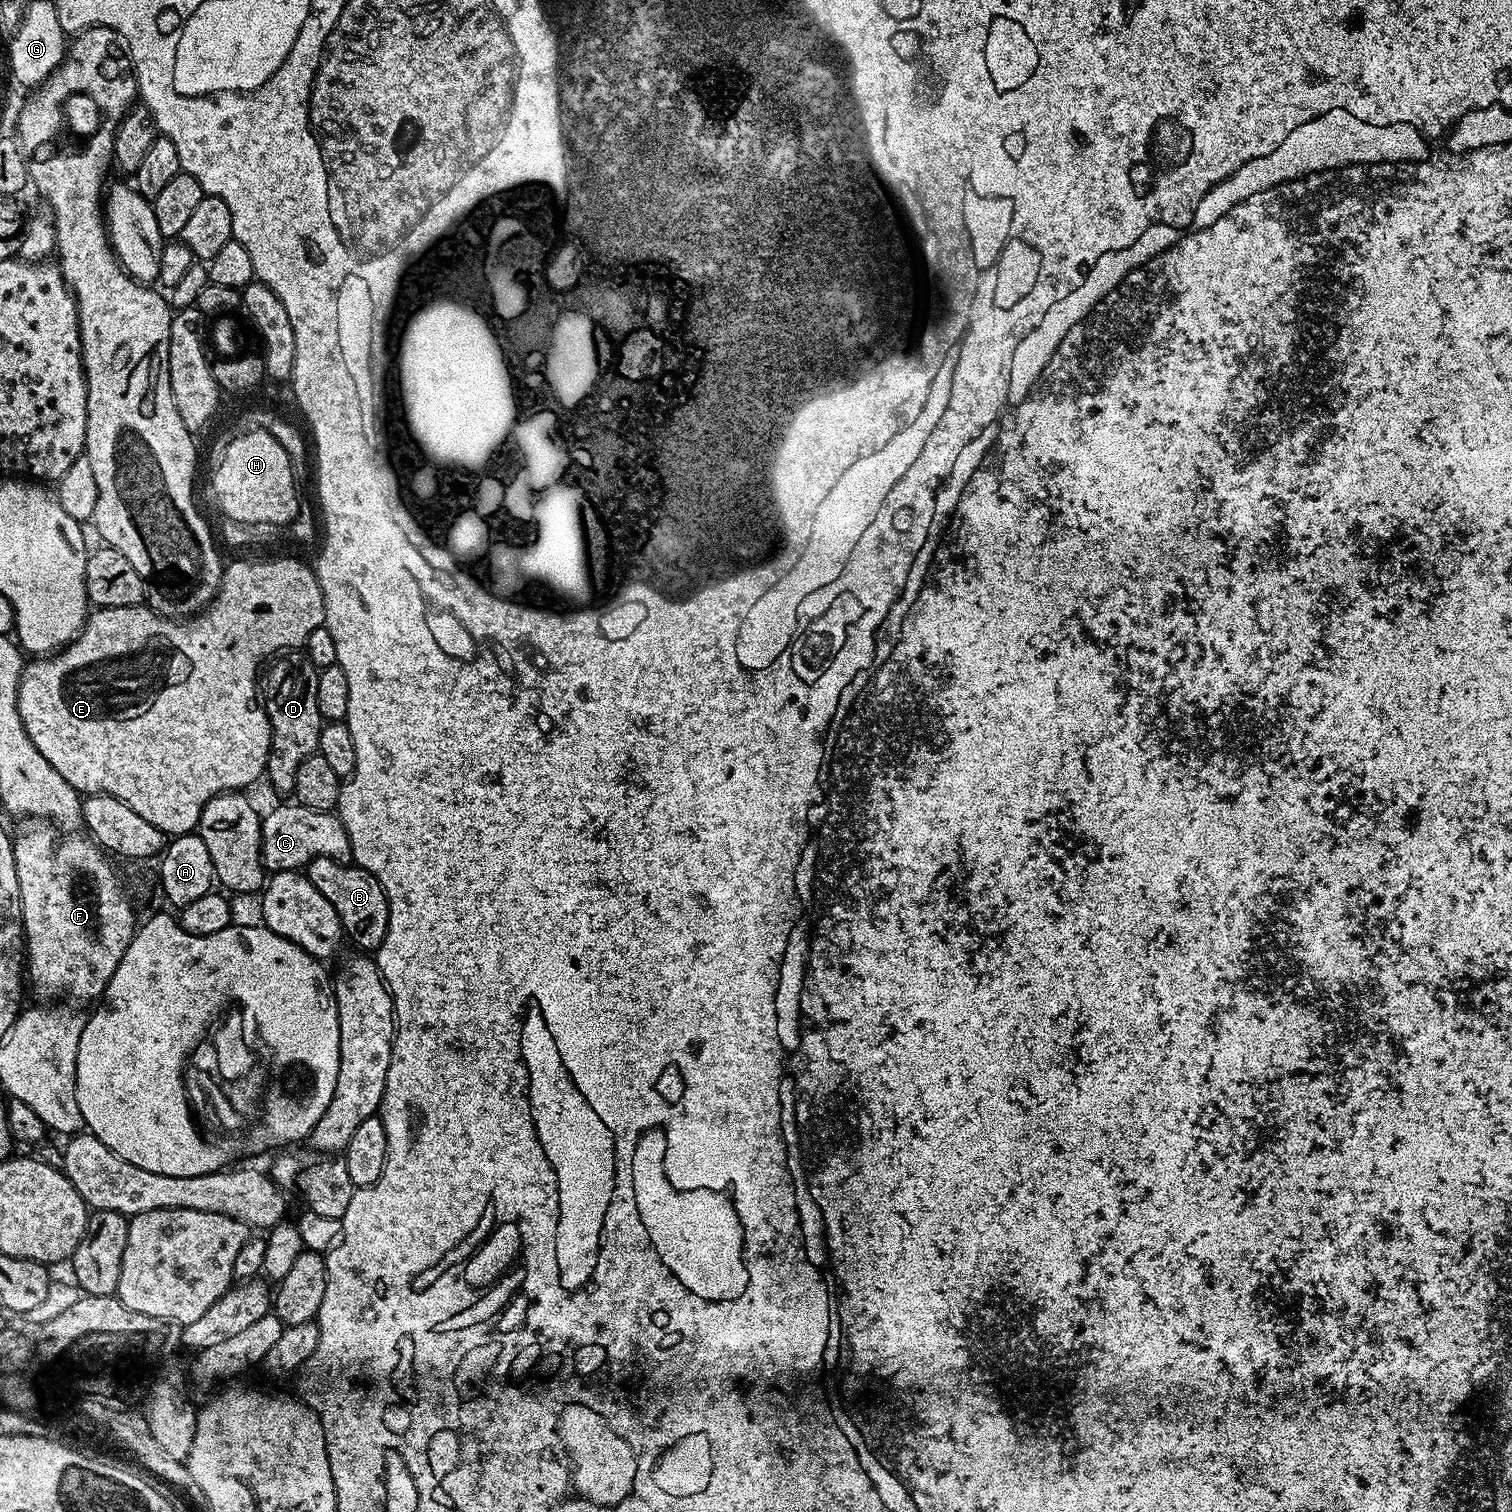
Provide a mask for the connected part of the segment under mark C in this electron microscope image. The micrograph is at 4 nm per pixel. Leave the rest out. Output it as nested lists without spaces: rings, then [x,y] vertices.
[[[289,802],[263,813],[260,822],[260,857],[269,873],[295,872],[319,856],[344,862],[351,854],[350,838],[339,816],[332,812],[310,810]]]

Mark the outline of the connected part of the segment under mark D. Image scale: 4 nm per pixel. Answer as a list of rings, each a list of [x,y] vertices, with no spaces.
[[[300,650],[277,655],[267,668],[262,676],[262,707],[268,715],[272,737],[266,780],[272,783],[274,791],[291,794],[294,790],[294,777],[298,774],[298,766],[302,766],[306,758],[317,755],[316,747],[322,727],[318,710],[320,674],[314,662],[310,662],[310,658]]]

